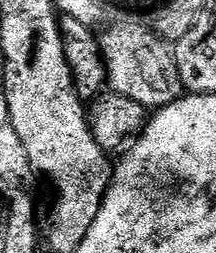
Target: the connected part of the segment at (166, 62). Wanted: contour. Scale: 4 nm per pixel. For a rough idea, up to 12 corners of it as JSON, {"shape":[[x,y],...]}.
{"shape":[[149,24],[101,30],[109,92],[147,111],[184,96]]}

